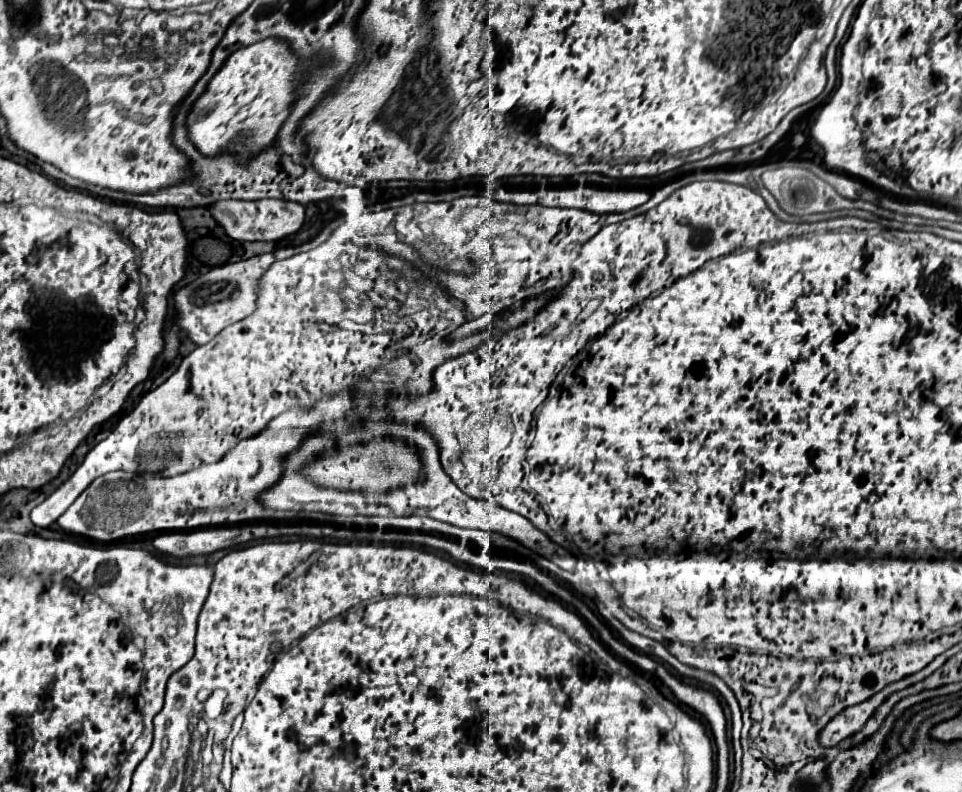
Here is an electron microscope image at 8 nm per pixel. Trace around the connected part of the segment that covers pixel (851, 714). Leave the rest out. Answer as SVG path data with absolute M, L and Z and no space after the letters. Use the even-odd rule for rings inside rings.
M859 702L831 718L831 722L819 732L819 742L823 746L835 746L849 734L857 732L863 724L865 724L865 702Z

